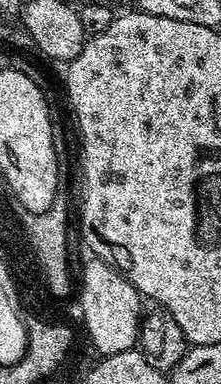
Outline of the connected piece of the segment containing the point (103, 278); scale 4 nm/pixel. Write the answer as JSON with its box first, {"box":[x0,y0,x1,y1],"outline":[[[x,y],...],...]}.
{"box":[82,258,144,355],"outline":[[[90,258],[82,266],[82,322],[90,342],[99,355],[115,354],[135,349],[138,323],[144,313],[144,299],[125,273],[114,266]]]}

